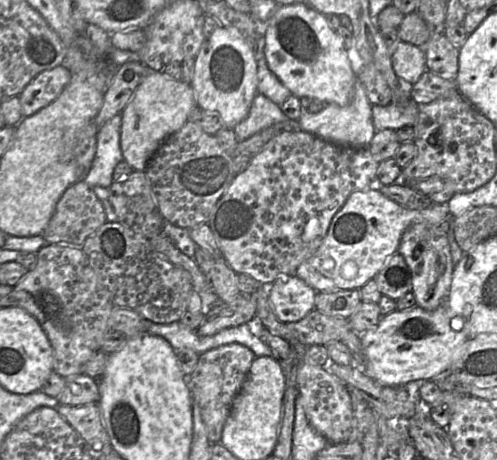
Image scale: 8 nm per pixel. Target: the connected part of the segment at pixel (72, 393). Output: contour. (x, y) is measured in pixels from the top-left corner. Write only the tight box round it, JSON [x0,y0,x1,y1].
[57,373,98,406]

